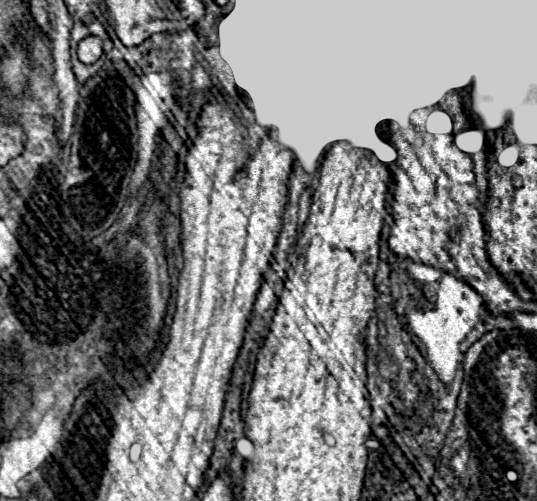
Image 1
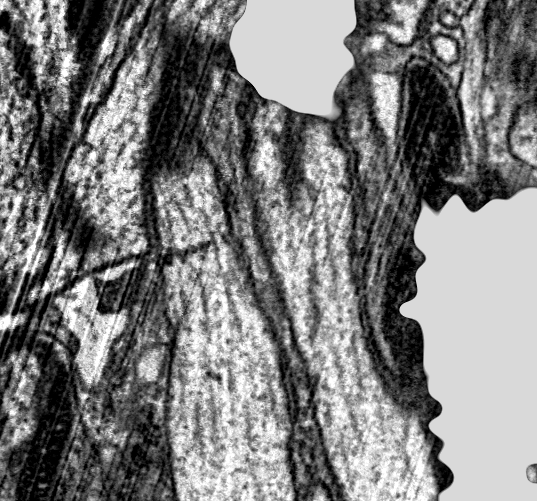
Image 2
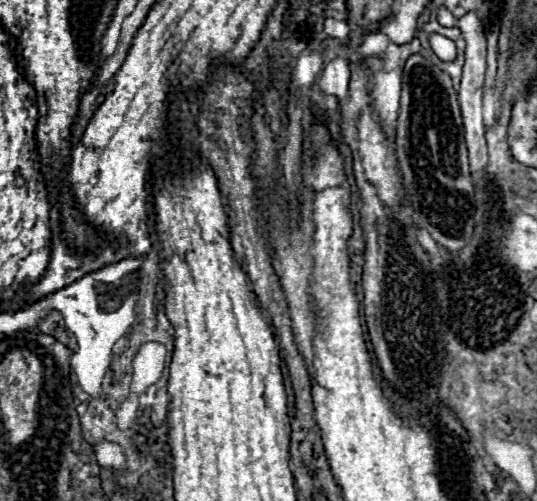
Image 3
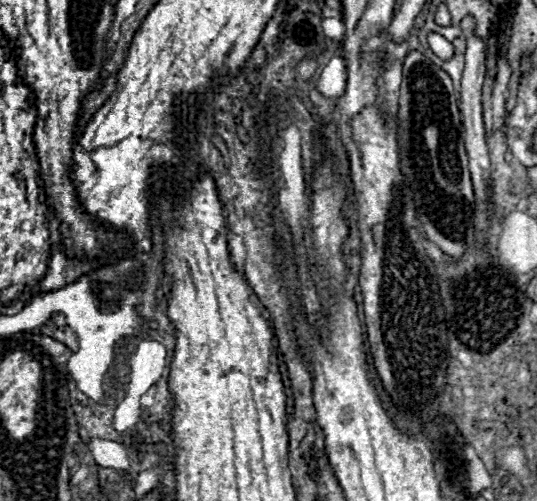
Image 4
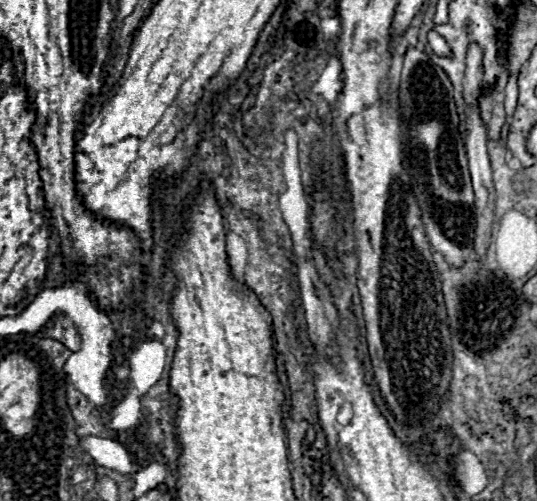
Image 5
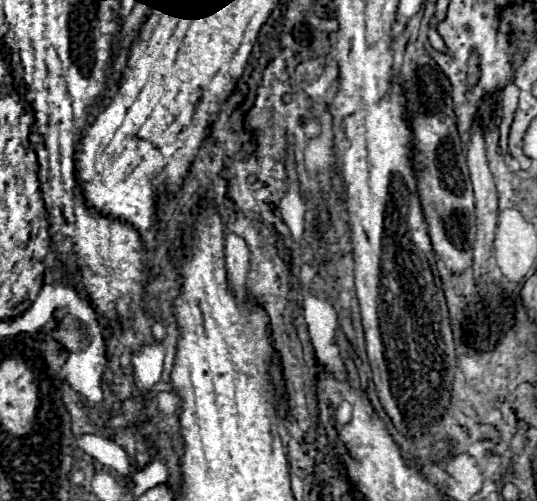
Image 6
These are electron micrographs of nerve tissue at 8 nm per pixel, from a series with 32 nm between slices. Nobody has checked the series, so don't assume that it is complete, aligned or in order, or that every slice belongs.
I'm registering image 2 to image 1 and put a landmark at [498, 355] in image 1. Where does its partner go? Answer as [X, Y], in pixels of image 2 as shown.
[38, 355]

